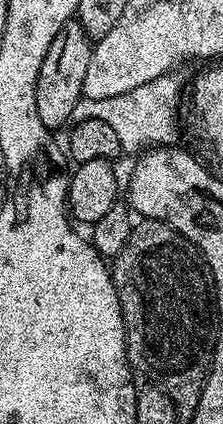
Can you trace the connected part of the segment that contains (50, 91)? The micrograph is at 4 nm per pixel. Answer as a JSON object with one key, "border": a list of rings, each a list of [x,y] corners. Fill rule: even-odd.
{"border":[[[75,19],[69,21],[63,31],[55,35],[55,39],[51,39],[51,47],[47,47],[47,59],[43,59],[43,67],[39,67],[35,91],[35,107],[39,107],[39,119],[43,119],[43,127],[51,131],[64,130],[73,121],[75,103],[83,100],[83,79],[91,63],[93,46],[94,42]]]}

